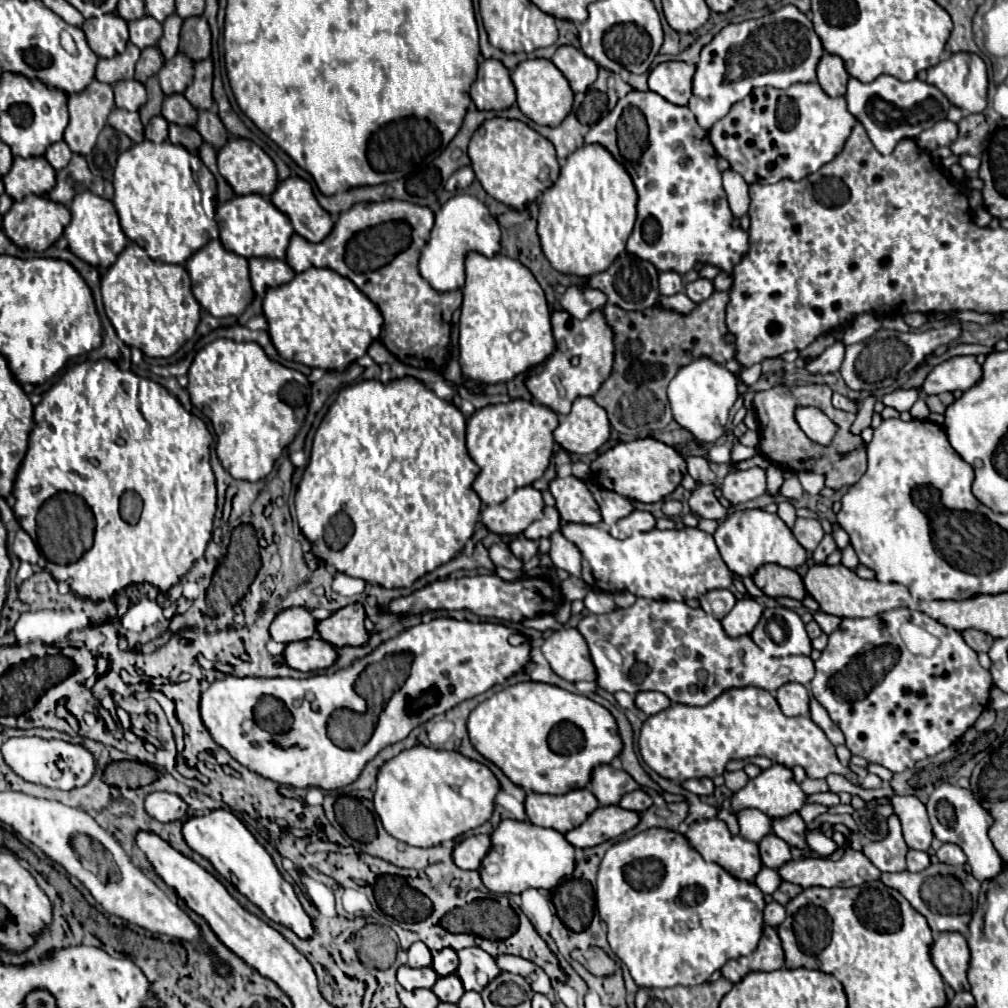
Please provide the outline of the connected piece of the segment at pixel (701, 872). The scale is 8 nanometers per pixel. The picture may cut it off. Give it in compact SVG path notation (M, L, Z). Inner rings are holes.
M649 828L613 844L599 866L595 896L599 916L607 924L609 946L641 988L703 984L725 960L753 954L765 926L763 892L751 882L733 878L719 864L707 864L685 834L667 828Z

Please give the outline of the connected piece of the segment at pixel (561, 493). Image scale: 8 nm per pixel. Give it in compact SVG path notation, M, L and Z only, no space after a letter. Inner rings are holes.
M575 476L555 478L549 484L549 490L555 496L557 510L565 522L601 524L601 510L583 480Z

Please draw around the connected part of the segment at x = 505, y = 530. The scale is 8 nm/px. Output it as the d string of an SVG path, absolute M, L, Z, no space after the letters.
M533 486L519 488L513 496L509 496L503 504L485 506L481 512L481 520L485 528L493 534L501 536L517 536L521 534L533 520L543 514L543 498L541 492Z

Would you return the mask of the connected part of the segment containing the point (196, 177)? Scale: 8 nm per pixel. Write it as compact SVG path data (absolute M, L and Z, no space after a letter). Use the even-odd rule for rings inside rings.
M143 140L121 154L114 168L113 206L119 214L121 228L153 260L185 264L205 242L219 239L215 222L216 192L213 192L217 190L216 180L197 154L189 154L183 146L169 140L161 144Z

